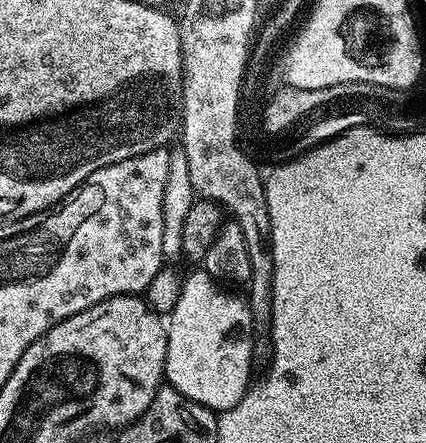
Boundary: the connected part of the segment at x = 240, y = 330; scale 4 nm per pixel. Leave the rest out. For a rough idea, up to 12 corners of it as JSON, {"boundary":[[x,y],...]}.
{"boundary":[[203,269],[167,316],[169,376],[204,407],[250,390],[247,302]]}

